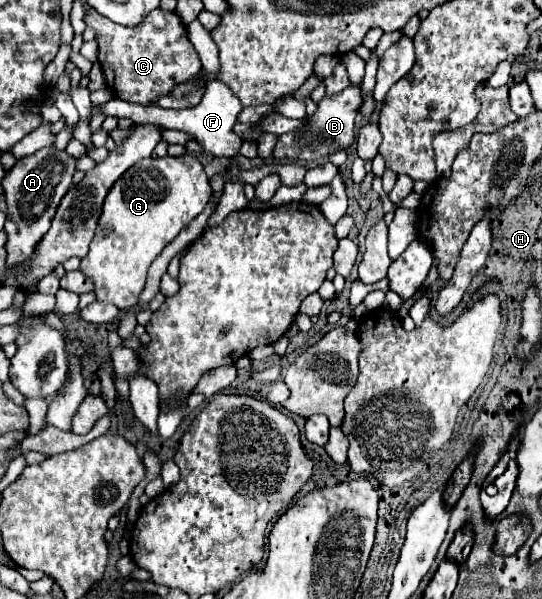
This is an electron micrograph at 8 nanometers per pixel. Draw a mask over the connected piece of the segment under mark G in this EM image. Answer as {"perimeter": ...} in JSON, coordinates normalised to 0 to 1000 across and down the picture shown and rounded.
{"perimeter":[[[352,255],[297,265],[275,262],[238,279],[194,329],[164,426],[149,432],[149,456],[172,466],[179,499],[201,503],[223,519],[253,509],[275,442],[378,349],[386,329],[386,299],[367,265]]]}

